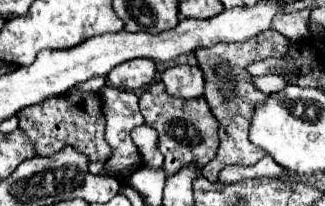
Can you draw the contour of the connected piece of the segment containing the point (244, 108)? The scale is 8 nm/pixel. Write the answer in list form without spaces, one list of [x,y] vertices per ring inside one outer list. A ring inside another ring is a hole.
[[[269,29],[269,31],[263,31],[261,35],[255,35],[253,39],[245,41],[245,43],[217,43],[213,47],[201,47],[195,51],[195,57],[197,57],[197,63],[205,75],[205,101],[209,103],[209,109],[213,113],[213,117],[217,119],[219,123],[219,149],[217,149],[217,155],[211,163],[207,163],[201,173],[207,181],[213,181],[217,179],[219,171],[225,167],[225,165],[255,165],[261,157],[265,157],[267,153],[261,151],[257,145],[253,145],[249,141],[249,127],[251,127],[251,117],[253,117],[253,111],[259,103],[265,103],[269,99],[267,93],[255,89],[255,85],[251,83],[251,73],[247,71],[247,65],[253,63],[253,61],[261,61],[261,59],[267,59],[267,57],[285,57],[289,51],[289,41]],[[215,65],[223,65],[223,71],[219,73],[215,69]]]

